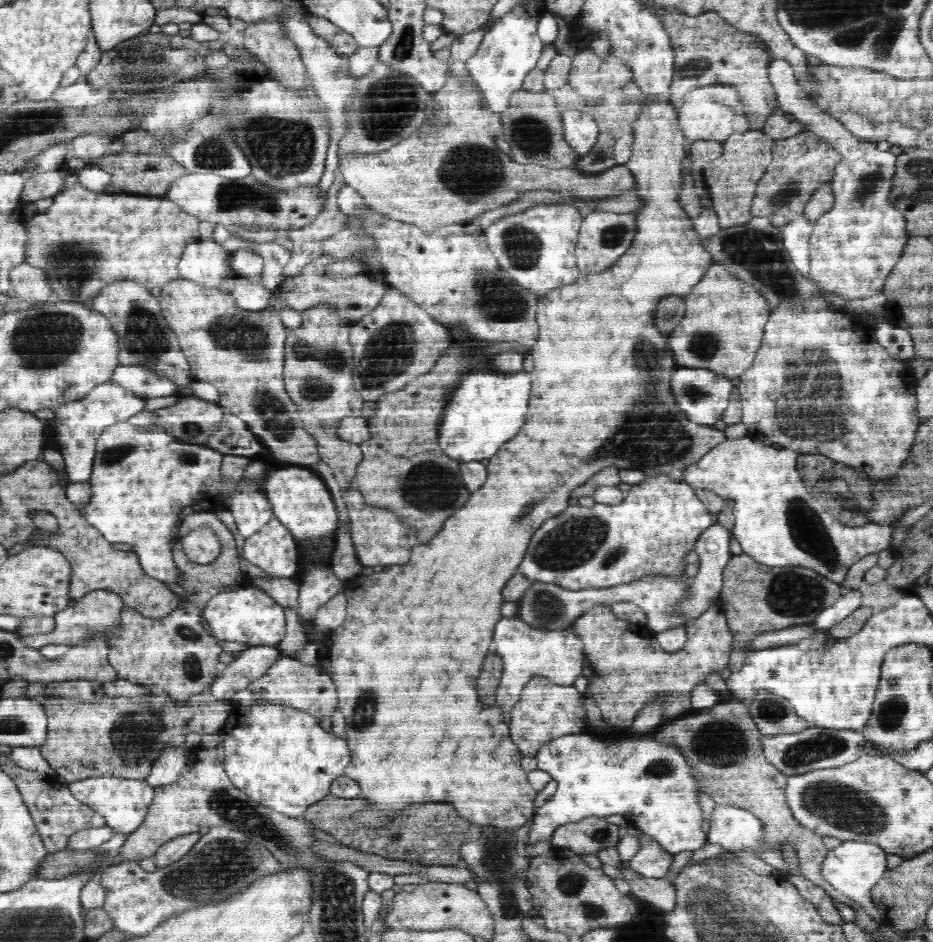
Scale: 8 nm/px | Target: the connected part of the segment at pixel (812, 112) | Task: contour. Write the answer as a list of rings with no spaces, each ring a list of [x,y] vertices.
[[[774,58],[769,66],[772,87],[779,102],[779,110],[798,119],[839,153],[842,160],[835,166],[831,182],[834,206],[818,220],[814,220],[809,240],[810,260],[808,278],[822,291],[858,300],[882,293],[885,280],[896,266],[909,234],[907,222],[898,208],[890,203],[892,179],[897,157],[890,151],[878,150],[877,144],[854,136],[838,119],[825,114],[805,95],[791,64]]]

